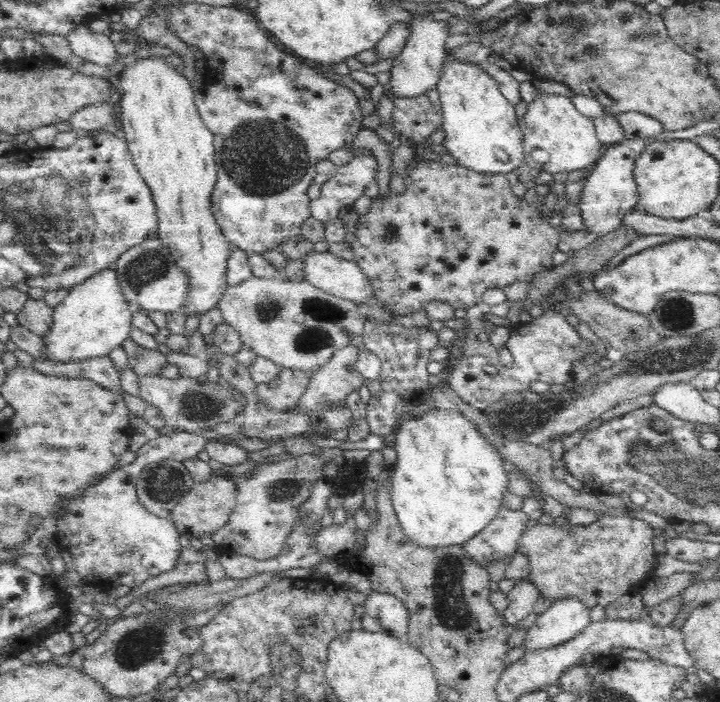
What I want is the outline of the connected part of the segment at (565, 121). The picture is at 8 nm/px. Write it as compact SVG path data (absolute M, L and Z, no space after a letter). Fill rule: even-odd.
M537 96L529 104L523 120L526 123L526 129L523 131L523 147L530 168L547 172L552 176L565 172L572 176L578 174L580 170L591 169L600 160L605 145L597 137L592 117L580 114L570 102L570 98ZM536 147L546 150L550 155L550 160L546 164L537 164L530 159L530 153Z

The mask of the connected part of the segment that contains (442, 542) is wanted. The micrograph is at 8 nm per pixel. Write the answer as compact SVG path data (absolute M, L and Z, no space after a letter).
M434 403L418 418L403 422L399 426L395 437L394 449L397 451L397 460L396 465L392 467L392 476L388 478L390 502L395 510L402 533L411 544L414 544L417 548L426 548L427 550L428 548L431 550L436 550L436 548L458 548L476 538L480 532L483 532L486 527L492 524L503 506L502 498L504 498L504 492L507 490L508 477L506 477L506 471L503 467L504 460L502 460L500 453L486 442L486 439L476 431L470 421L464 419L464 416L460 415L460 413L444 410Z

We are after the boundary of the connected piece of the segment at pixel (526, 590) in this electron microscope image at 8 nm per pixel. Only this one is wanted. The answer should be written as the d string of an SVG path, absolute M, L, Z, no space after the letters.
M528 579L516 580L514 588L507 594L507 608L503 610L508 624L517 626L524 618L528 618L538 598L539 593Z

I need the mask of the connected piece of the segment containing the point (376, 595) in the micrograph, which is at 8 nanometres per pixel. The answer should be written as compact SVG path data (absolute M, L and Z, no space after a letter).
M373 591L360 612L378 620L384 632L398 638L407 638L410 613L406 603L398 597Z

